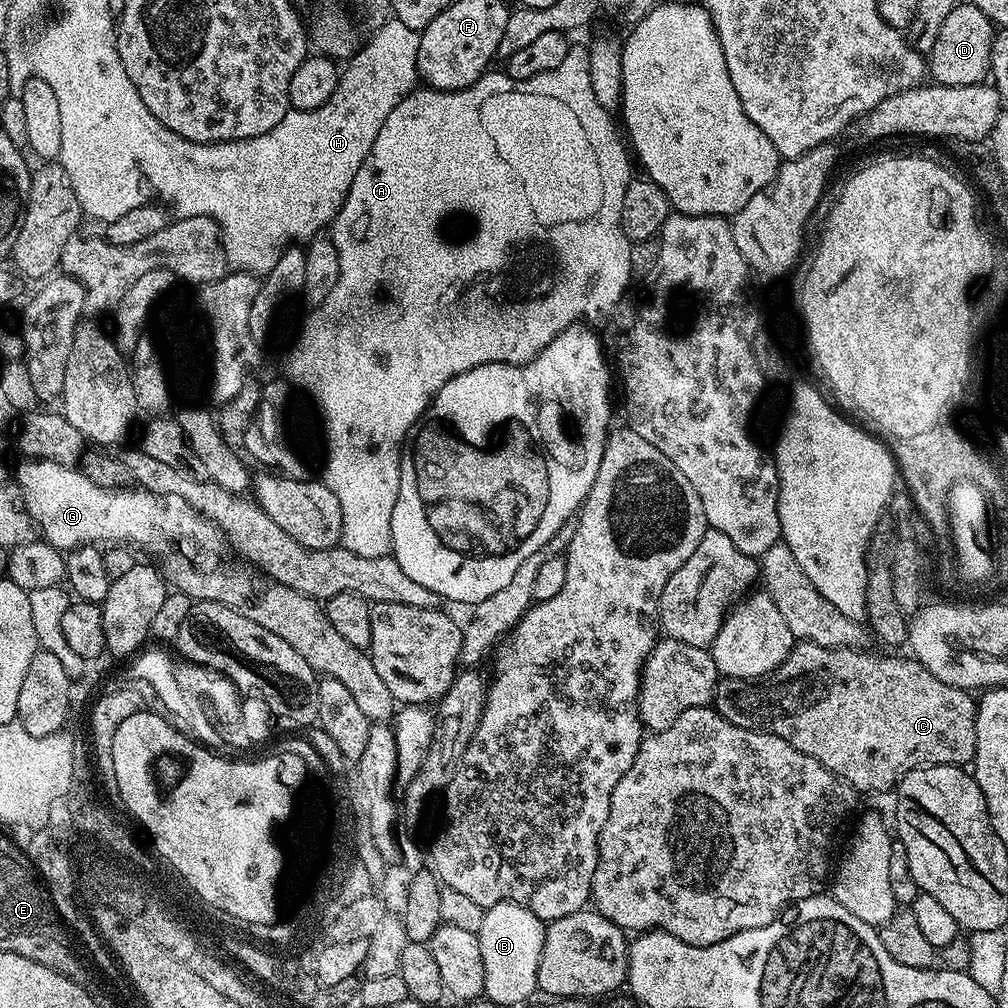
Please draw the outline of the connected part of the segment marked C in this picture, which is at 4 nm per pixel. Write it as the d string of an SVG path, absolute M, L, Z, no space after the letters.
M811 642L797 643L786 658L786 662L782 662L782 666L774 669L769 676L762 676L759 680L721 679L716 686L715 710L718 714L722 714L722 718L726 718L726 722L734 722L734 726L774 734L778 738L790 742L790 746L794 746L794 750L802 750L802 754L810 754L810 758L822 762L822 766L826 766L826 770L839 776L845 784L849 784L860 794L864 794L864 792L873 794L895 789L900 779L910 770L927 768L930 764L971 765L976 758L976 710L978 707L973 693L962 688L946 686L946 682L938 682L938 678L934 678L934 674L930 674L930 670L926 670L926 666L922 666L916 659L909 658L907 655L905 655L906 657L871 656L870 653L871 651L868 650L854 648L827 648Z

